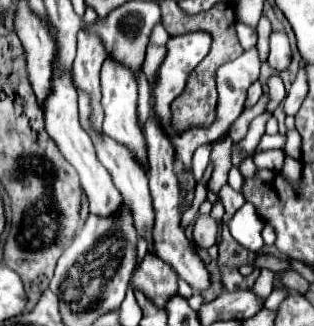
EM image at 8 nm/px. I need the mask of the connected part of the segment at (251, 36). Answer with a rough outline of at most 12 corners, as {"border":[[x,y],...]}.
{"border":[[237,23],[237,37],[243,49],[257,43],[257,33]]}

